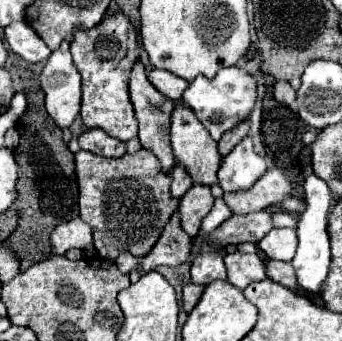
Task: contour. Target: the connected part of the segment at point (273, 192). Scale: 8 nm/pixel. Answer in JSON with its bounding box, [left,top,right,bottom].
[224,168,292,214]

